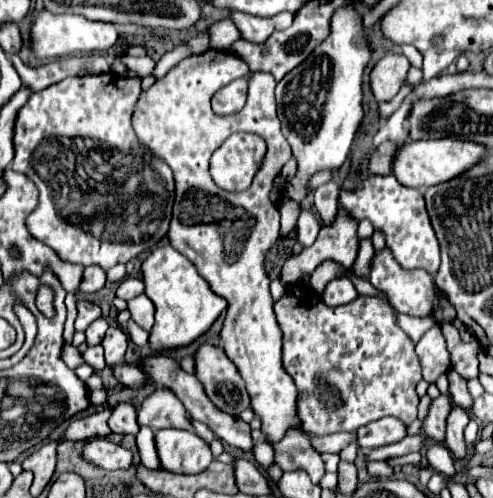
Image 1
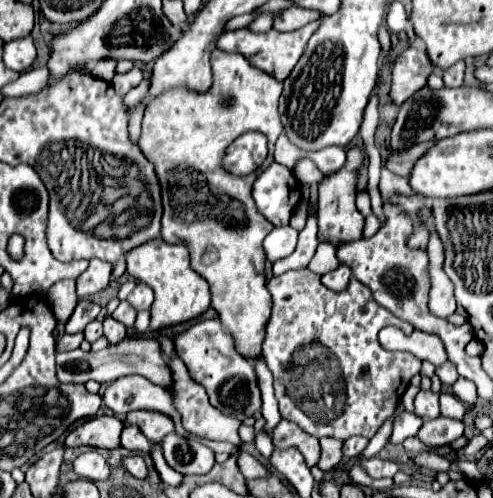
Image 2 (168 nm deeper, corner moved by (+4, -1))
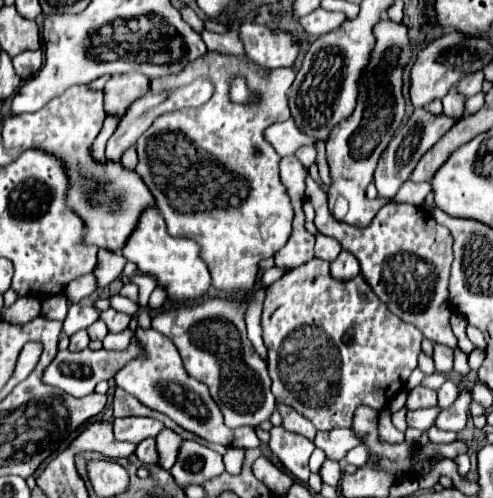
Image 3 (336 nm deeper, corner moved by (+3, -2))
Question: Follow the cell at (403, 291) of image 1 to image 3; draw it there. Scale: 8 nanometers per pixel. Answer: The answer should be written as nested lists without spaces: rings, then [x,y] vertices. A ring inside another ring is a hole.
[[[307,177],[305,195],[315,207],[317,233],[337,239],[345,251],[357,257],[363,279],[371,285],[373,293],[387,305],[387,309],[399,319],[415,325],[429,341],[457,349],[457,337],[449,325],[451,309],[447,291],[449,269],[453,261],[451,233],[433,221],[423,207],[413,207],[407,203],[383,205],[369,227],[357,229],[335,221],[329,215],[327,195],[311,177]]]

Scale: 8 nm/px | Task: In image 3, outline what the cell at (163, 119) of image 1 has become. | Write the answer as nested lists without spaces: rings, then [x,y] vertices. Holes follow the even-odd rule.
[[[209,51],[205,57],[201,57],[201,61],[193,61],[193,65],[187,65],[181,73],[163,79],[153,79],[153,89],[165,89],[181,87],[193,81],[197,75],[207,75],[213,79],[215,93],[201,107],[177,109],[157,117],[157,121],[153,121],[153,125],[137,139],[139,163],[135,167],[135,171],[143,177],[145,185],[155,197],[157,209],[161,211],[167,223],[167,233],[171,237],[187,237],[197,241],[197,245],[201,247],[201,259],[205,261],[211,273],[213,287],[235,297],[241,295],[239,299],[247,301],[251,299],[251,289],[257,281],[259,261],[275,255],[277,249],[285,245],[291,235],[293,221],[291,201],[279,181],[281,157],[265,139],[265,129],[273,123],[287,121],[291,117],[287,90],[295,79],[295,73],[293,69],[271,69],[269,77],[265,77],[261,69],[263,67],[247,59],[247,55],[227,57],[225,53]],[[233,73],[241,73],[241,77],[245,77],[245,81],[249,81],[253,89],[261,89],[261,93],[265,93],[265,101],[261,101],[261,105],[233,105],[233,101],[229,101],[229,77],[233,77]]]

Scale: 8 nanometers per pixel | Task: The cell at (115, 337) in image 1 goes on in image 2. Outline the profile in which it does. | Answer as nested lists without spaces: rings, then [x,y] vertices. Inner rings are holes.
[[[106,316],[102,324],[104,324],[104,336],[108,338],[110,344],[116,344],[118,340],[122,340],[122,338],[126,336],[126,328],[124,328],[124,324],[118,322],[118,320],[114,320],[112,316]]]

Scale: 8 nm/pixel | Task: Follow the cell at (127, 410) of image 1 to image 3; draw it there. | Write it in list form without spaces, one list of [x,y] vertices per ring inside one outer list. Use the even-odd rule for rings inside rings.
[[[145,439],[145,441],[141,441],[139,445],[137,445],[137,449],[135,449],[135,455],[137,455],[137,459],[141,461],[141,463],[145,463],[145,465],[153,465],[153,463],[157,463],[157,449],[155,449],[155,439]]]

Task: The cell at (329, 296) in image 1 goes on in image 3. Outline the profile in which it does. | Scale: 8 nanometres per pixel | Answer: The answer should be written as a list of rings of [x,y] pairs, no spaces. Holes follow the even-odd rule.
[[[341,251],[339,257],[331,263],[331,273],[333,273],[333,279],[349,281],[349,279],[359,275],[359,263],[351,253]]]

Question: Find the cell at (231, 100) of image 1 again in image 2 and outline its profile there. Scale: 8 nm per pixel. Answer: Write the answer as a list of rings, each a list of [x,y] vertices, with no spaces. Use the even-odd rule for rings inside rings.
[[[320,22],[316,24],[306,24],[300,30],[294,32],[278,32],[278,30],[268,30],[268,32],[252,32],[248,28],[240,28],[240,30],[230,30],[224,36],[220,36],[218,40],[218,48],[224,52],[240,52],[246,56],[246,60],[256,66],[256,68],[264,68],[264,72],[276,76],[276,80],[286,80],[288,74],[292,72],[292,68],[296,66],[298,58],[302,56],[306,42],[310,40],[310,36],[316,32]]]

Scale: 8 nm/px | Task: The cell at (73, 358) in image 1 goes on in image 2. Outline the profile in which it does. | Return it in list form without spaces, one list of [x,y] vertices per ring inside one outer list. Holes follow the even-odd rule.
[[[126,336],[118,344],[110,344],[104,350],[98,352],[84,352],[84,350],[72,350],[72,352],[62,352],[56,356],[56,376],[64,384],[86,384],[88,380],[96,380],[100,384],[118,380],[122,376],[130,374],[140,374],[148,378],[150,382],[164,386],[170,384],[172,374],[168,370],[166,360],[162,358],[160,344],[156,340],[148,340],[148,336]]]

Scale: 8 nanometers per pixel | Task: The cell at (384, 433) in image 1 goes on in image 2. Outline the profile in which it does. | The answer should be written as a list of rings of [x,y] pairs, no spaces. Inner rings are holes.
[[[402,412],[396,420],[394,420],[394,432],[390,442],[392,444],[400,444],[404,438],[408,436],[416,436],[416,432],[420,430],[420,426],[424,424],[424,420],[420,416],[416,416],[414,412]]]

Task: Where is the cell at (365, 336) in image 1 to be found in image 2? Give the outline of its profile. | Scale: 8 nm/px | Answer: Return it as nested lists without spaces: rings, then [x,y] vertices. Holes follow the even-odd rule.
[[[300,268],[282,276],[274,276],[266,286],[272,294],[272,314],[266,322],[262,356],[274,374],[274,390],[280,404],[280,414],[316,438],[372,438],[382,422],[394,414],[410,378],[418,374],[422,366],[422,362],[410,352],[384,350],[378,342],[378,332],[390,324],[398,326],[406,334],[410,334],[414,328],[408,322],[396,318],[384,306],[376,304],[370,288],[356,278],[350,280],[346,290],[334,292],[320,282],[320,274]]]

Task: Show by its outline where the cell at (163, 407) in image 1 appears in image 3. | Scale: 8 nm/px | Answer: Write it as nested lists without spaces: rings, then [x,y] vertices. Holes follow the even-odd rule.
[[[125,417],[125,419],[115,419],[115,437],[119,441],[129,441],[129,443],[139,443],[145,437],[157,437],[157,433],[165,427],[157,419],[149,417]]]

